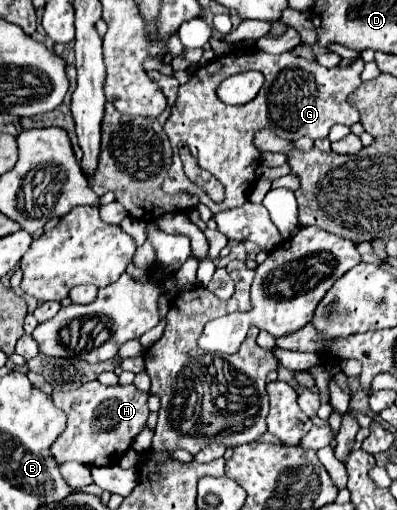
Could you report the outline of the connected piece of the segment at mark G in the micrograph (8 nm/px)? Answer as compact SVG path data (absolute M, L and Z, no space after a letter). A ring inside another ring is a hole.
M237 46L233 50L229 50L227 54L221 54L217 56L215 60L211 60L209 64L205 66L199 66L187 82L180 85L179 92L177 92L177 100L171 108L171 116L167 118L163 130L165 134L169 136L169 142L173 146L173 164L169 168L169 174L163 182L163 190L167 194L175 194L175 192L192 193L199 199L199 203L206 205L213 210L213 214L221 212L221 210L227 210L227 208L235 208L239 204L245 204L245 200L249 198L249 192L257 180L255 176L255 168L261 164L261 152L253 146L253 136L255 132L263 130L263 128L269 128L273 130L279 138L285 138L285 140L299 140L301 136L309 136L313 140L317 138L325 138L329 134L329 128L333 124L355 124L359 122L359 112L353 104L347 102L349 94L353 94L357 90L357 86L361 84L361 74L363 70L363 62L357 60L345 68L323 68L319 66L317 62L309 62L305 58L299 58L299 56L293 56L291 52L283 52L279 56L273 56L273 54L267 54L263 50L255 50L255 48L243 48L243 46ZM247 70L259 70L263 76L265 76L265 82L257 95L255 100L247 102L245 106L227 106L223 104L217 97L217 86L233 76L233 74L239 74L239 72L247 72ZM179 142L185 142L193 154L193 158L197 160L199 168L211 172L223 186L225 186L225 200L223 202L213 202L211 198L206 199L207 194L204 190L201 190L196 184L190 181L185 176L185 172L181 172L181 160L179 160L179 154L177 154L177 146Z

